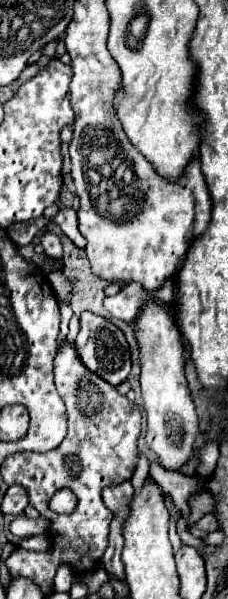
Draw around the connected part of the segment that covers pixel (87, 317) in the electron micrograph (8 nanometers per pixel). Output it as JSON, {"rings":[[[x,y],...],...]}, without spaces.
{"rings":[[[83,312],[79,316],[79,326],[81,326],[79,336],[75,340],[79,360],[85,364],[85,368],[89,368],[93,374],[103,378],[111,386],[121,384],[129,376],[129,370],[131,370],[129,346],[127,346],[127,340],[125,340],[123,332],[113,322],[109,322],[103,316],[97,316],[93,312]]]}

